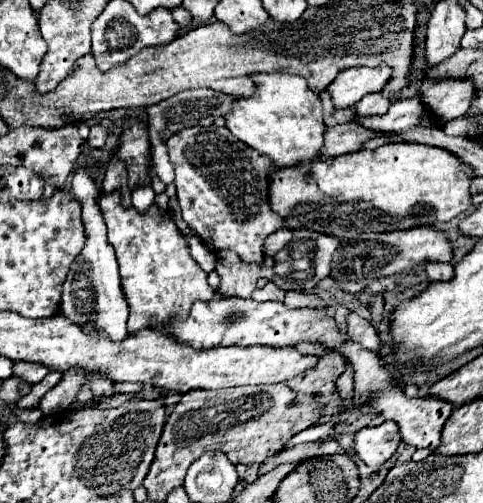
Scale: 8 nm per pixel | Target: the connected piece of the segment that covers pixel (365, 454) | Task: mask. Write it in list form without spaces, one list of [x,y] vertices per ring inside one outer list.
[[[381,423],[379,427],[365,427],[355,433],[355,451],[359,459],[369,467],[381,467],[391,459],[399,447],[397,423]]]

